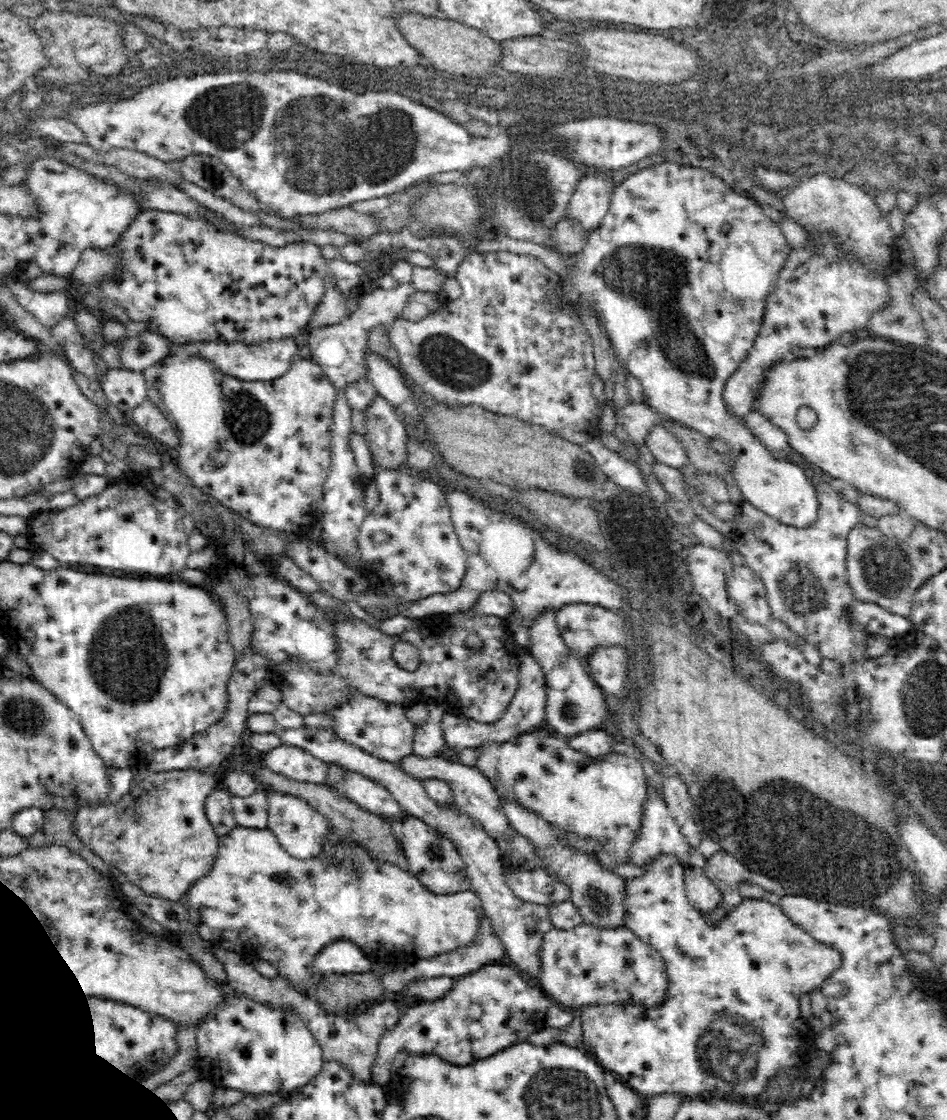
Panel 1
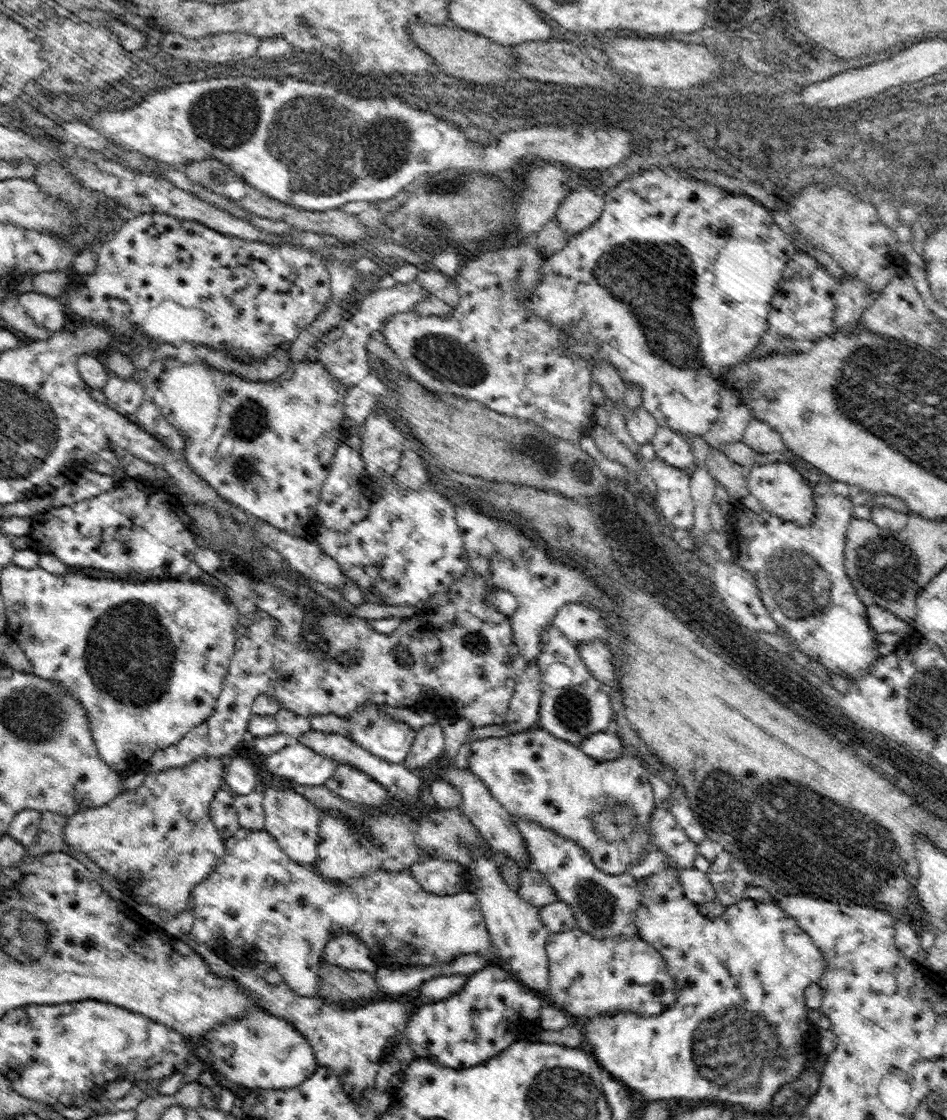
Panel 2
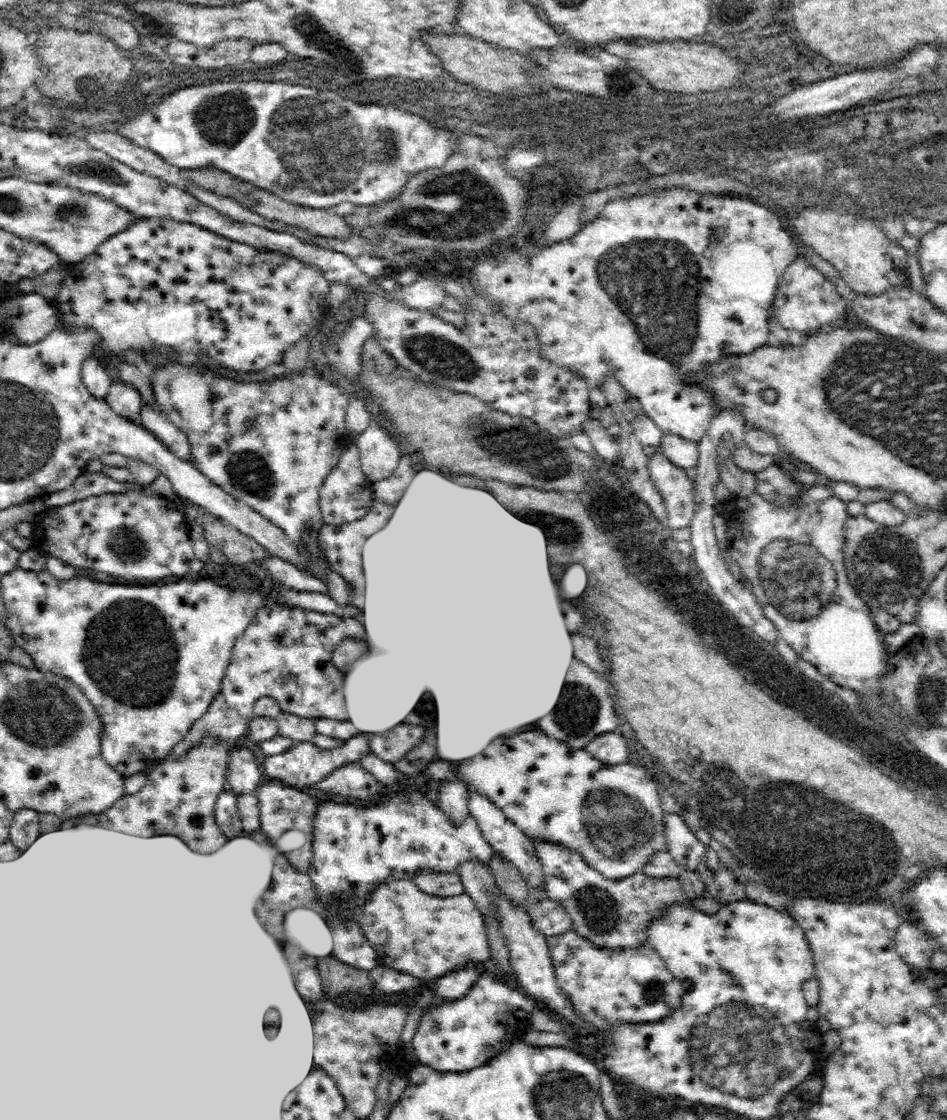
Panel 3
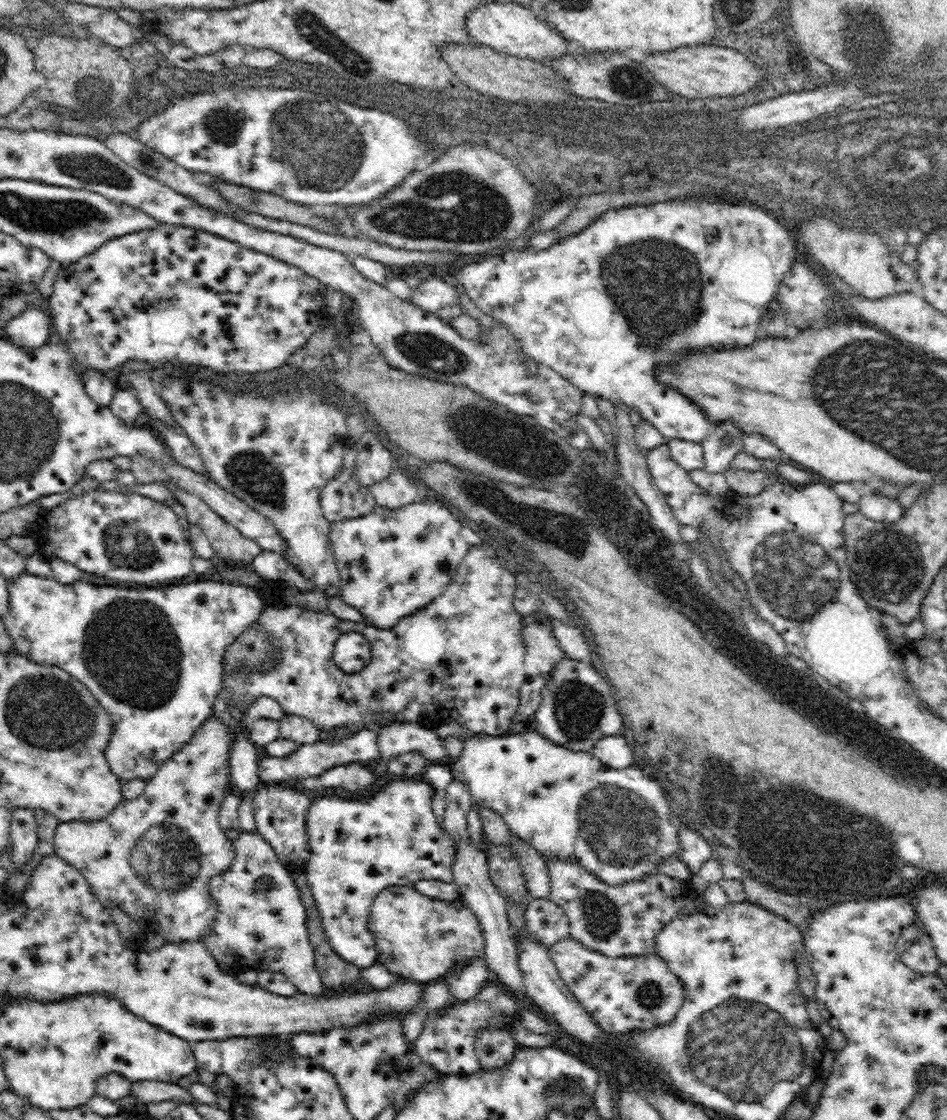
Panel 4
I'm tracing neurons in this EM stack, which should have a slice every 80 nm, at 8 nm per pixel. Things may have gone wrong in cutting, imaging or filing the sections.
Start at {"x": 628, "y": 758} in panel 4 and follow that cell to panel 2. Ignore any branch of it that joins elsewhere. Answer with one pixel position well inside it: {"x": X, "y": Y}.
{"x": 607, "y": 745}

